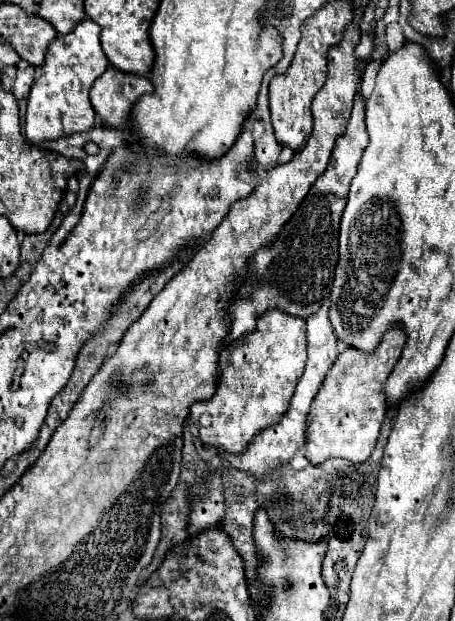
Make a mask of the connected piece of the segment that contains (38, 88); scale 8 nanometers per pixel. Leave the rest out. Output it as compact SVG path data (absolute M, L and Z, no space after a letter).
M91 19L81 21L69 35L57 35L45 53L43 73L33 83L27 99L25 135L29 141L49 141L73 133L89 131L95 125L95 111L89 101L93 81L109 67L99 43L99 25Z

